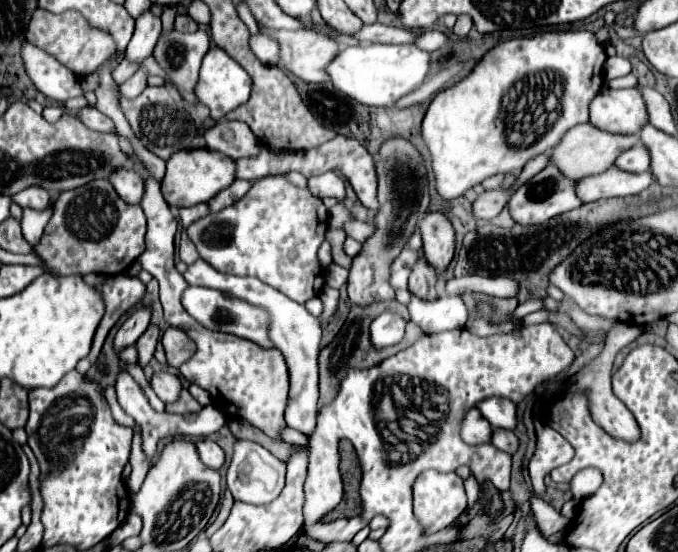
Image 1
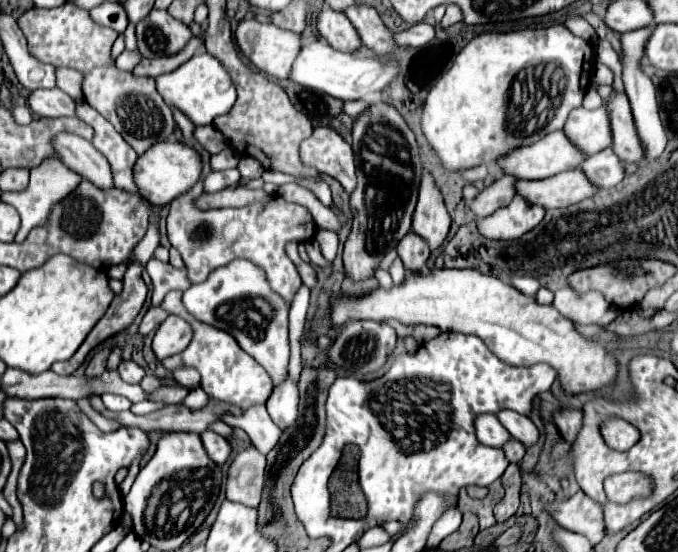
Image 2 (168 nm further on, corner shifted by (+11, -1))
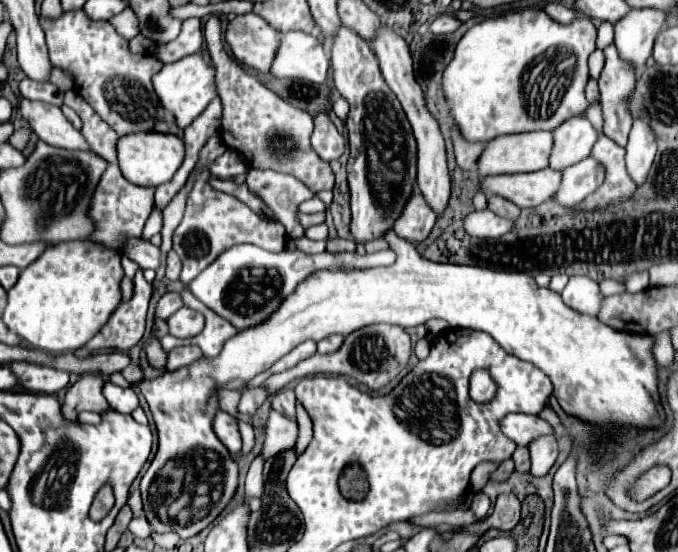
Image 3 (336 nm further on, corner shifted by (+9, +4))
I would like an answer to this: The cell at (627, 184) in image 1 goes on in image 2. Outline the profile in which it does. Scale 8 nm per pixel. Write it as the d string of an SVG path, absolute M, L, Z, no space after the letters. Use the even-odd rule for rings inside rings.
M582 169L564 171L550 179L540 179L540 181L516 181L518 195L522 195L530 203L538 203L546 209L568 207L568 205L580 203L580 201L596 195L598 191L600 189L592 181L588 181L588 177Z

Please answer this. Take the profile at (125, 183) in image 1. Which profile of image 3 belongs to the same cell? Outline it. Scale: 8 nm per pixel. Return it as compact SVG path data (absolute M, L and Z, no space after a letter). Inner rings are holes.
M20 98L20 114L30 124L34 134L46 144L68 148L68 150L90 150L80 130L76 130L64 118L58 106L50 106L48 102L30 102L26 98Z

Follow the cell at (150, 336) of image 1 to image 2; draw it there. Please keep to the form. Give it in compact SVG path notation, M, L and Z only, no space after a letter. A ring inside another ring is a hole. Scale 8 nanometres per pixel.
M150 307L148 309L148 313L144 315L144 319L142 319L142 323L140 323L140 335L144 337L146 333L150 333L150 331L154 331L164 319L168 317L168 313L164 313L162 311L162 307Z

